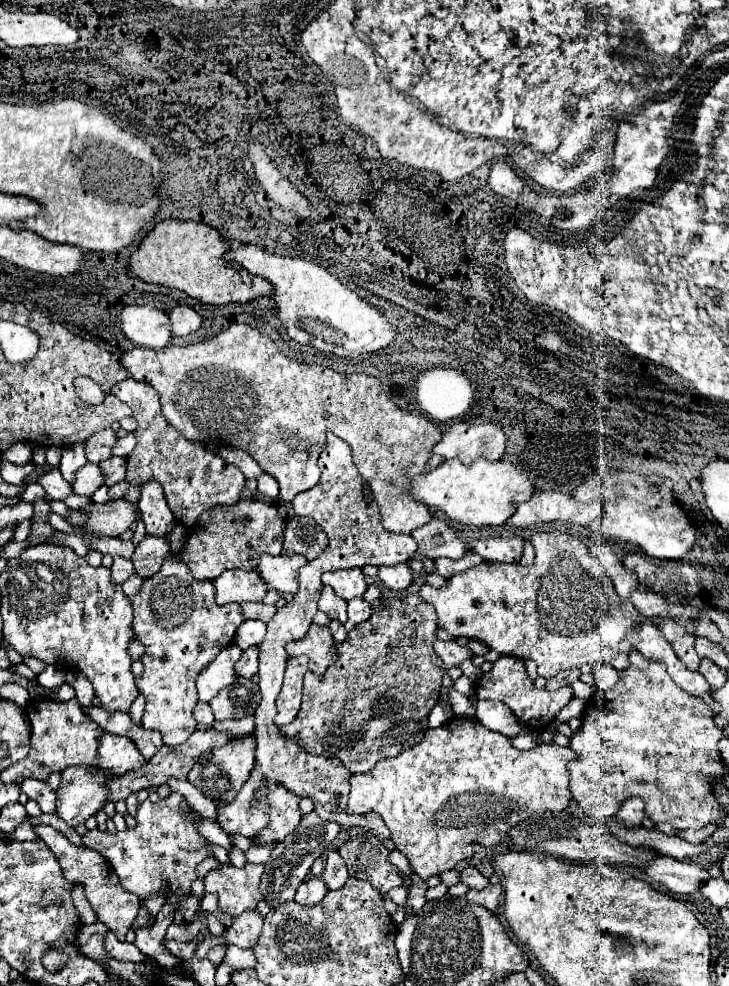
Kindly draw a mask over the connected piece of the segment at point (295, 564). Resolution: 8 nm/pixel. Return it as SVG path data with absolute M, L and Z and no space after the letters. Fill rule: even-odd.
M281 553L279 557L261 555L257 571L269 589L295 595L299 589L297 587L297 569L305 561L307 559L303 555L285 555L285 553Z

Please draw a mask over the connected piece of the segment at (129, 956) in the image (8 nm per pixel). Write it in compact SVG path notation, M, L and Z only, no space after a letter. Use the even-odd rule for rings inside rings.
M111 933L105 935L105 947L107 947L107 953L119 961L141 961L145 957L133 943L117 941Z

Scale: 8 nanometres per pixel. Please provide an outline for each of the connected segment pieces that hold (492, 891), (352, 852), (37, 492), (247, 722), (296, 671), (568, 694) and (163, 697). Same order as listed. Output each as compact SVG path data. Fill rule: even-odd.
M487 885L485 889L481 891L475 891L475 889L469 889L469 893L465 895L467 901L471 903L477 903L477 905L483 905L485 909L497 913L497 907L499 907L499 895L501 895L501 885Z
M369 831L345 841L337 851L343 857L351 877L369 881L383 895L403 883L399 869L389 861L389 851Z
M31 483L31 485L27 485L27 489L19 495L19 499L21 501L35 501L35 499L49 499L47 495L45 495L45 491L43 491L43 487L39 485L39 483Z
M245 715L243 719L231 721L231 727L229 727L229 729L231 729L233 733L239 733L239 735L241 735L241 733L247 733L247 731L249 731L249 733L253 733L253 727L255 727L253 719L249 719L249 717Z
M301 655L301 657L291 657L287 661L283 687L281 687L279 699L275 701L275 705L277 705L275 723L277 725L291 723L295 719L295 715L299 713L301 687L303 687L303 675L305 675L305 671L307 671L307 657Z
M499 657L493 665L493 669L483 675L477 681L477 699L497 699L503 701L527 727L535 731L543 731L551 725L551 721L557 717L557 713L573 699L573 689L571 687L561 687L559 691L545 691L537 689L533 681L527 677L525 671L525 661L515 659L515 657Z
M167 557L161 571L149 577L141 593L131 599L133 603L133 631L139 637L139 641L145 645L149 653L141 655L143 663L143 673L135 677L137 689L141 695L145 695L145 713L143 713L143 727L157 729L163 735L163 743L167 747L177 747L189 739L189 735L195 731L197 723L193 719L193 707L197 703L197 689L195 681L197 675L219 655L223 647L227 647L237 633L237 627L243 623L243 615L239 611L239 605L217 605L215 603L215 591L211 581L199 581L191 575L189 567L179 561Z

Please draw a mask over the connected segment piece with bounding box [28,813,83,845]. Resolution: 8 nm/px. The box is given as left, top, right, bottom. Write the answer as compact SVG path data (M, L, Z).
M41 814L39 817L32 818L29 817L29 823L32 825L50 825L53 828L60 831L64 836L66 836L75 845L83 845L80 835L71 827L68 826L66 822L60 819L56 814Z

